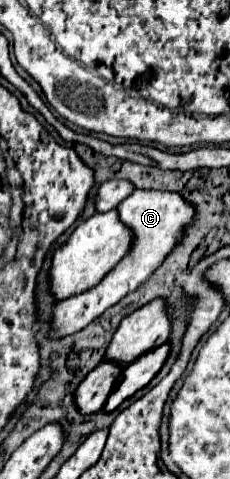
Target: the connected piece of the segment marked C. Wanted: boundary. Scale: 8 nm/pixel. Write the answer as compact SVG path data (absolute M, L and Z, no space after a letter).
M134 190L134 194L122 200L116 210L118 210L120 222L128 226L134 234L128 254L100 280L98 286L82 294L70 296L66 300L60 300L52 308L52 320L50 320L50 332L48 332L50 340L64 338L86 328L92 322L92 318L98 318L106 308L120 302L130 290L136 290L162 264L166 254L178 244L182 230L186 228L186 224L190 224L194 216L194 208L188 202L184 202L180 194L158 192L158 190L148 190L148 192Z

